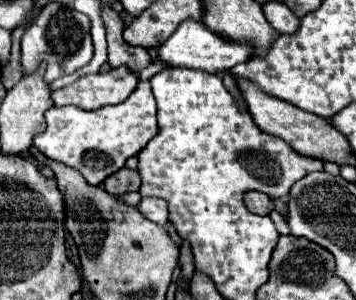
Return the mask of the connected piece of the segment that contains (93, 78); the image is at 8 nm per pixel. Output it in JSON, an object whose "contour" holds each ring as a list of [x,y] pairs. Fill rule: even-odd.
{"contour":[[[126,67],[110,69],[108,73],[86,75],[84,79],[52,93],[56,107],[76,105],[84,111],[94,111],[106,105],[122,103],[138,85],[138,75]]]}

